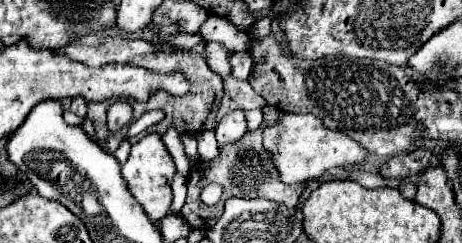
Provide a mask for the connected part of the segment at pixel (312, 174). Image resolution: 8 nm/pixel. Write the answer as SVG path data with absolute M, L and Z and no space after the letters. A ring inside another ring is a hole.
M282 114L276 126L264 130L264 146L274 152L274 164L286 184L318 180L330 168L358 166L366 160L366 152L356 140L350 140L344 132L328 130L322 120L310 114Z

